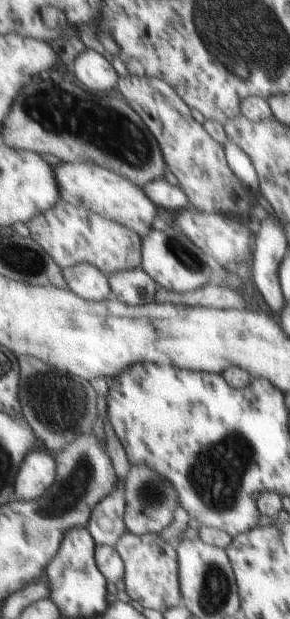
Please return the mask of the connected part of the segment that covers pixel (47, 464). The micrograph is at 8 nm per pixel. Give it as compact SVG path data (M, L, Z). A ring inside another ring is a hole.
M49 450L31 451L16 482L16 496L24 501L40 499L58 480L58 460Z

